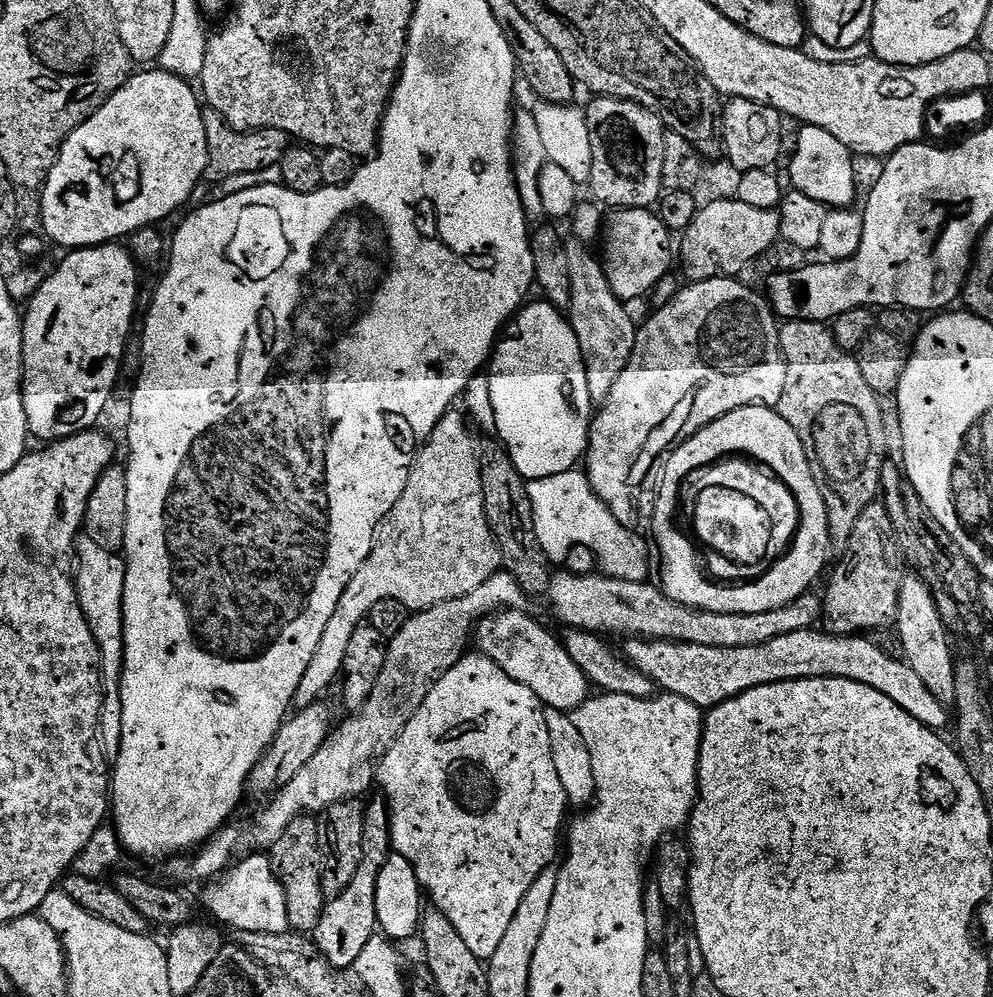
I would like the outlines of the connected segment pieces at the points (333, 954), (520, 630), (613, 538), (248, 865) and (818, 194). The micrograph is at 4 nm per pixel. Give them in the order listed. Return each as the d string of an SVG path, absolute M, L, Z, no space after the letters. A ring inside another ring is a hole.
M377 798L364 809L362 822L362 862L358 862L358 870L354 874L350 886L342 890L342 894L331 897L324 905L322 918L318 918L318 926L310 933L316 942L316 949L330 962L330 966L341 970L351 969L358 962L358 954L370 938L377 935L376 907L374 898L378 898L378 874L382 866L386 866L386 858L392 852L392 835L390 834L390 814L387 803Z
M501 610L485 616L474 632L474 640L480 643L479 651L489 656L514 682L530 686L545 708L571 714L589 699L590 681L587 674L566 654L563 643L556 640L524 610Z
M573 470L554 474L550 478L527 481L528 497L536 519L536 534L549 561L564 562L574 546L589 547L595 556L599 571L606 576L623 580L647 581L648 544L643 535L626 530L608 507L594 494L587 475Z
M248 854L241 864L235 863L205 888L208 889L204 892L204 900L215 916L213 919L221 925L229 924L236 932L282 934L289 931L288 895L280 885L267 855Z
M807 126L799 129L801 132L796 136L796 149L792 152L792 161L788 164L788 176L792 179L791 187L797 192L801 192L806 198L814 202L824 204L828 209L851 208L856 200L856 168L852 165L854 161L853 153L849 152L834 134L826 134L826 130L821 128L810 128Z

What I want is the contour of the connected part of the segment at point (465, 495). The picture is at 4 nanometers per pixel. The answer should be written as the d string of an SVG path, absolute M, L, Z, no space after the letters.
M457 410L448 411L446 415L436 423L434 430L430 434L430 438L420 445L416 453L416 461L412 463L412 469L408 475L406 490L402 490L402 498L398 498L398 502L394 502L394 510L390 510L390 514L384 516L384 521L382 521L380 527L376 529L376 541L372 543L372 552L366 558L366 562L362 562L362 566L351 576L346 590L343 591L342 597L340 597L338 605L334 609L333 617L330 618L330 621L326 624L326 629L322 632L322 639L320 639L318 648L314 652L314 658L310 660L306 674L302 676L302 682L299 683L298 690L295 692L293 707L297 711L304 711L308 709L310 705L317 703L321 697L323 697L320 695L331 686L335 678L337 681L337 678L343 671L347 647L350 646L350 639L354 636L354 630L360 623L363 623L367 619L369 610L376 606L378 602L386 600L398 601L402 602L410 612L424 611L428 608L432 608L434 605L441 604L443 601L457 600L460 597L465 597L466 594L473 593L479 586L482 586L483 582L488 581L494 573L501 569L500 551L496 545L494 534L486 522L486 510L484 509L484 499L482 498L482 478L480 477L478 447L476 448L475 442L472 441L472 432L468 429L468 424L464 421L463 414L456 411Z

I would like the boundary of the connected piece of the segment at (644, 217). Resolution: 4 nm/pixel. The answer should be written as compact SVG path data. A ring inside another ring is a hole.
M623 208L613 211L602 230L604 254L600 256L607 282L622 302L649 295L658 281L669 273L674 252L670 250L672 234L657 213L646 208Z

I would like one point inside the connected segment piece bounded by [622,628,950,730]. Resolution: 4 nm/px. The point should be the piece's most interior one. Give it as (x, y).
(707, 675)

